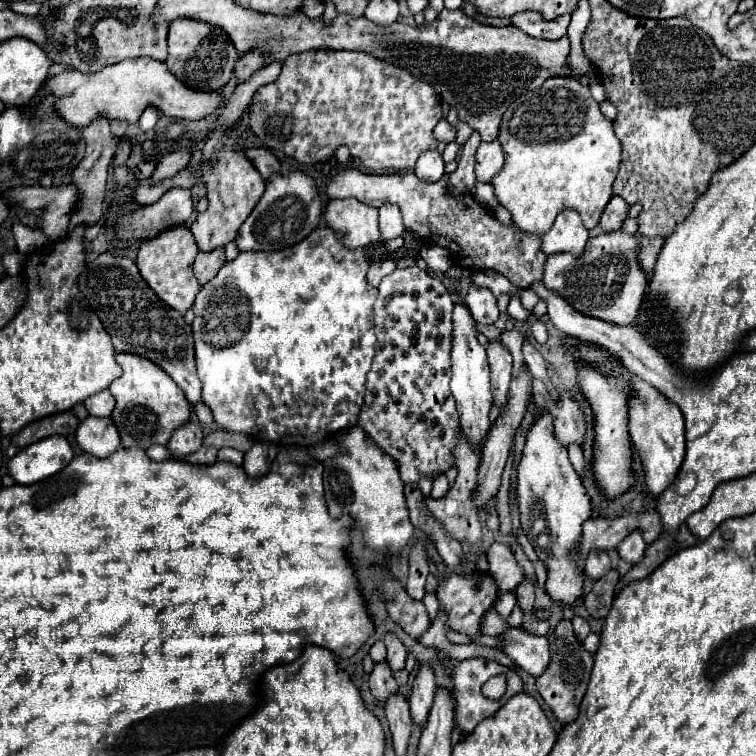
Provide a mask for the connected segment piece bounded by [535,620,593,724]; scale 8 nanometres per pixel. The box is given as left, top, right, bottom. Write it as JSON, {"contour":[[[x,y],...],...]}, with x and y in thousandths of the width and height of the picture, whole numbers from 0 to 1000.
{"contour":[[[742,820],[726,839],[726,860],[729,860],[729,876],[721,884],[721,889],[716,894],[710,894],[710,913],[716,918],[716,923],[721,926],[721,931],[729,937],[729,942],[737,947],[737,952],[742,958],[750,958],[755,952],[761,952],[763,947],[763,937],[774,921],[774,910],[776,910],[776,899],[782,892],[782,878],[784,878],[784,865],[779,865],[769,847],[761,841],[758,828],[753,820]]]}

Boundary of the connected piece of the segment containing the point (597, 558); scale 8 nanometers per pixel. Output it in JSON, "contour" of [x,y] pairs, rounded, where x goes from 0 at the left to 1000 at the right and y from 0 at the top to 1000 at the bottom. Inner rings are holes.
{"contour":[[[795,728],[782,730],[782,735],[776,738],[776,746],[774,746],[774,762],[782,767],[792,767],[806,754],[808,754],[808,741],[806,741],[803,730],[795,730]]]}

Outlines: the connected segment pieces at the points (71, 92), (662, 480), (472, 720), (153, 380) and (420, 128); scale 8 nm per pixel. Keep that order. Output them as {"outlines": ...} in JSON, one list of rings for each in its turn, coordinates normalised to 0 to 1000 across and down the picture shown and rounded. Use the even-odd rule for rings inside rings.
{"outlines":[[[[168,77],[120,98],[110,98],[99,93],[99,95],[65,101],[52,127],[62,122],[70,122],[75,130],[78,153],[83,153],[89,161],[104,169],[115,167],[128,151],[136,151],[142,156],[168,159],[176,164],[184,159],[187,148],[200,138],[226,156],[263,159],[282,151],[284,143],[292,138],[290,122],[274,124],[274,122],[250,119],[221,93],[218,82],[210,82],[202,77]]],[[[840,497],[837,503],[837,529],[832,540],[835,579],[845,598],[848,622],[853,630],[853,643],[864,656],[872,656],[896,630],[896,622],[906,606],[906,556],[898,537],[882,529],[869,513]]],[[[623,870],[623,873],[612,873],[610,878],[604,878],[599,884],[599,905],[602,905],[602,913],[597,915],[599,918],[599,926],[602,926],[602,955],[607,958],[607,963],[612,966],[612,971],[620,971],[626,968],[626,963],[644,947],[652,947],[676,921],[681,921],[684,915],[692,913],[692,902],[689,897],[671,881],[660,878],[660,876],[652,876],[652,873],[639,873],[639,870]],[[665,892],[671,897],[671,915],[660,923],[660,926],[647,926],[644,921],[639,921],[636,910],[639,905],[649,897],[649,894],[660,894]]],[[[171,466],[152,468],[155,481],[163,487],[163,495],[144,511],[144,519],[152,524],[152,542],[147,556],[152,558],[163,593],[197,593],[202,587],[221,587],[226,574],[245,563],[253,553],[253,534],[231,513],[231,505],[216,492],[208,481],[189,471],[176,471]]],[[[409,66],[385,71],[374,85],[372,101],[340,119],[335,127],[332,172],[353,196],[374,201],[401,217],[430,214],[448,193],[459,193],[464,206],[475,209],[478,217],[493,228],[509,222],[546,225],[557,201],[578,196],[573,169],[583,156],[586,143],[570,111],[549,106],[538,93],[485,69]]]]}

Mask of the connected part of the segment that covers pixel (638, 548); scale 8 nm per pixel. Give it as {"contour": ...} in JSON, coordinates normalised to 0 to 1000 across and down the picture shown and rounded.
{"contour":[[[840,701],[816,722],[816,730],[824,741],[829,741],[835,746],[843,746],[851,738],[853,722],[856,720],[851,714],[851,704]]]}

